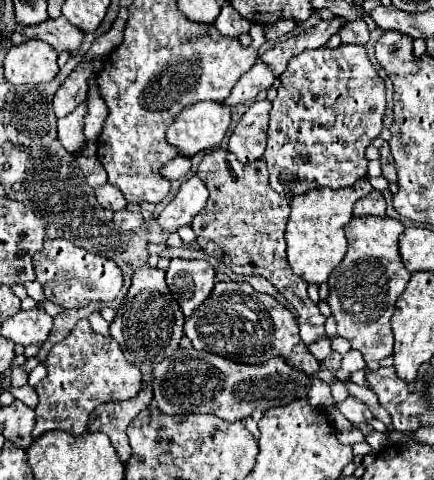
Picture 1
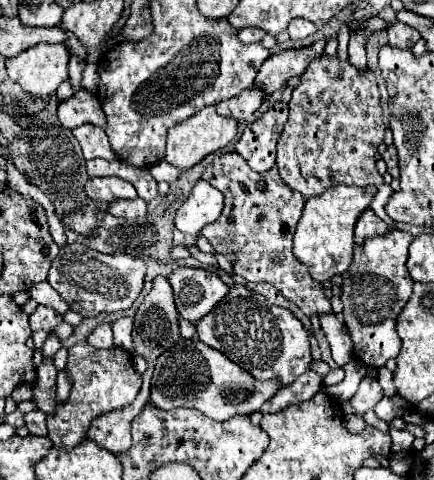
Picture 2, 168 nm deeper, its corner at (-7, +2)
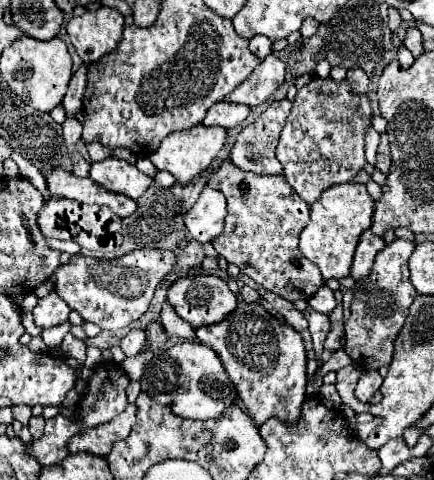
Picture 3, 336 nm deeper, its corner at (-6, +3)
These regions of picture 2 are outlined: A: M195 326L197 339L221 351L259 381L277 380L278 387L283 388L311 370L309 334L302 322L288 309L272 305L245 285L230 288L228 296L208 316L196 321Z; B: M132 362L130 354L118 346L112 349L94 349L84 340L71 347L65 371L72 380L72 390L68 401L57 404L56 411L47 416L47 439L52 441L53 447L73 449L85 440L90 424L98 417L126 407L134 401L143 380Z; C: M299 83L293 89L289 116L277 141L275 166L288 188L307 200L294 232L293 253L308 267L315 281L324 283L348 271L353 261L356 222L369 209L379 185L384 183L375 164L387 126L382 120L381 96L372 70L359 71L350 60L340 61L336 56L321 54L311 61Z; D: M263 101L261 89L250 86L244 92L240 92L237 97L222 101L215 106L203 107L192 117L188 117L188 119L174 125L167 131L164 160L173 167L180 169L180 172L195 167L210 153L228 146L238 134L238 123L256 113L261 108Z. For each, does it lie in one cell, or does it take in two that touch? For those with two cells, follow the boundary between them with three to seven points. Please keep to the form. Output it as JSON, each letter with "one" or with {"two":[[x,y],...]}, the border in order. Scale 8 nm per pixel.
{"A":"one","B":"one","C":{"two":[[377,188],[373,184],[359,186],[339,183],[333,184],[321,193],[306,199]]},"D":{"two":[[215,106],[214,108],[219,114],[228,116],[238,122]]}}

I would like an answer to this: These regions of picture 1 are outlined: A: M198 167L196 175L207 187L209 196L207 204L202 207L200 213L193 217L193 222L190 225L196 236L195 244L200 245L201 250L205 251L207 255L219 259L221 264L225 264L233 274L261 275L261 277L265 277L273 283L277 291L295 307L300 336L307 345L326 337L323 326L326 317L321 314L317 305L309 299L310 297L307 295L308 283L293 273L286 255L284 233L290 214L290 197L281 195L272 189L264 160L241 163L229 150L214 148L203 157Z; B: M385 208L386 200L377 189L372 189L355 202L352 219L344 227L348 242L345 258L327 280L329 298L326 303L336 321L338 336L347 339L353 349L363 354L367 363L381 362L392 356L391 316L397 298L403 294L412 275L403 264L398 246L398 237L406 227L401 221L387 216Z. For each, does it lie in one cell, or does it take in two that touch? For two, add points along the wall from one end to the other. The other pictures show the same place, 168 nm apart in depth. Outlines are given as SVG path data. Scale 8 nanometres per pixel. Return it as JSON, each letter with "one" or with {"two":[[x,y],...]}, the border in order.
{"A":"one","B":{"two":[[385,215],[362,214],[353,216]]}}

